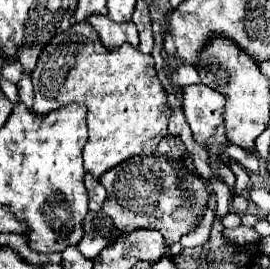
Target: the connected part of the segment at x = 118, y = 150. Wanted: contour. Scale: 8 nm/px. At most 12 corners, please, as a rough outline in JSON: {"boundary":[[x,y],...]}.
{"boundary":[[88,24],[56,34],[30,78],[34,112],[88,106],[94,178],[168,134],[150,54]]}

